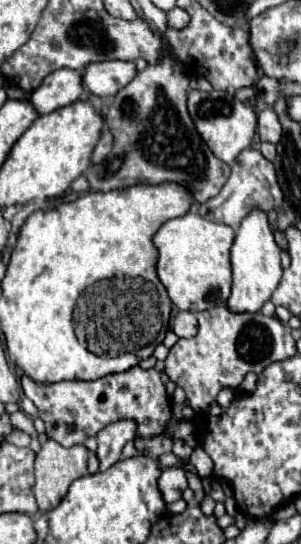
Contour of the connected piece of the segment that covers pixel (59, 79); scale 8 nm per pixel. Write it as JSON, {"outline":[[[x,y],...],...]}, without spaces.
{"outline":[[[59,69],[47,75],[39,89],[33,91],[31,103],[39,115],[47,115],[59,107],[75,103],[81,93],[81,73],[73,69]]]}

